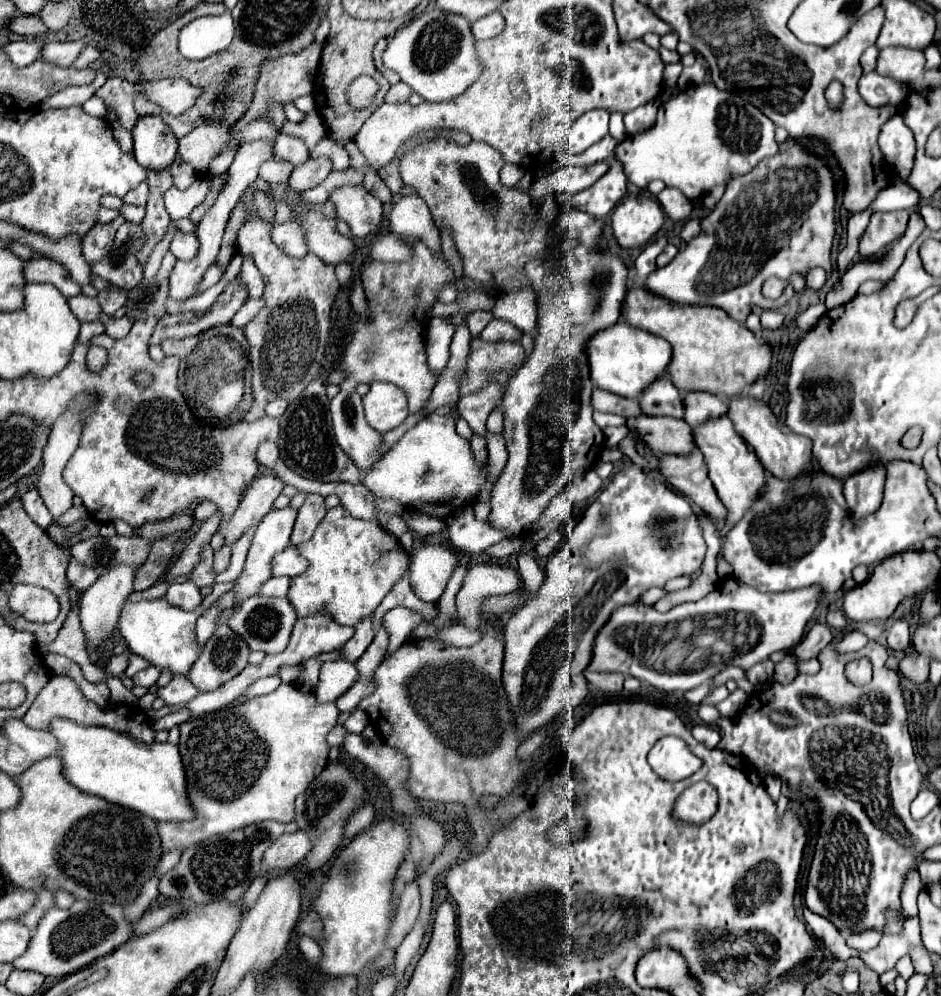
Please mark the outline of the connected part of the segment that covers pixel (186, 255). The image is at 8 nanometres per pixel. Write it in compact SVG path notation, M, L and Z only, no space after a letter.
M183 232L175 234L171 242L171 252L179 260L193 260L197 256L197 250L199 250L199 240L195 234L183 234Z

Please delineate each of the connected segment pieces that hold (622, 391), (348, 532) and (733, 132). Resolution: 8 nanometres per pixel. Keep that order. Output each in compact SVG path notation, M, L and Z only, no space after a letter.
M621 320L615 326L597 332L589 340L587 356L591 366L591 380L597 384L597 388L623 398L639 398L655 380L667 374L667 364L671 362L671 344Z
M341 504L327 512L323 522L315 530L313 538L299 544L297 550L309 562L307 572L291 578L291 588L289 588L289 596L287 596L291 606L297 612L297 618L325 614L343 626L355 626L363 616L373 614L373 610L381 604L385 594L403 576L403 572L407 570L407 562L409 562L405 550L399 546L399 542L393 534L383 530L375 520L353 518Z
M703 82L671 96L659 106L657 120L649 130L635 136L627 136L615 148L615 156L617 160L621 160L629 182L637 184L639 188L645 188L653 180L663 180L667 186L679 188L689 200L705 196L715 186L725 186L731 176L745 176L763 158L769 158L773 154L777 154L775 124L739 94L723 92L711 82Z

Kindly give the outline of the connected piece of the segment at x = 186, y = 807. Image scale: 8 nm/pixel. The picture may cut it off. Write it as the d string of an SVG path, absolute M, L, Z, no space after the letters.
M65 718L53 720L51 734L61 742L59 756L63 760L63 774L71 784L75 784L85 794L95 794L107 802L127 806L145 816L151 816L157 822L185 822L195 818L195 810L187 800L187 774L183 772L183 762L179 756L179 748L175 744L145 744L141 740L135 740L133 736L113 732L109 728L83 726Z

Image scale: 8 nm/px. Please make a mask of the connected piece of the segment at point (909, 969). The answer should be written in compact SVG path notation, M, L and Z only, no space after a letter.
M905 956L905 958L901 958L901 960L897 962L897 972L901 974L903 980L909 980L909 978L915 974L915 968L913 968L913 962L911 962L909 956Z

